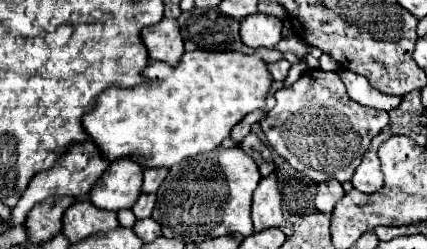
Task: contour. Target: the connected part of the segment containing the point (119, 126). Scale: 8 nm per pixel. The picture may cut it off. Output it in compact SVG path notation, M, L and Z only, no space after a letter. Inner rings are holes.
M191 51L183 53L183 59L177 67L151 63L145 67L145 83L139 83L129 89L109 87L105 89L91 113L83 117L83 125L91 141L101 149L109 159L129 157L141 167L171 167L187 157L195 157L205 151L213 151L221 145L225 137L231 135L231 129L251 111L265 107L265 97L271 89L273 77L269 75L267 63L257 55L245 55L237 51Z

